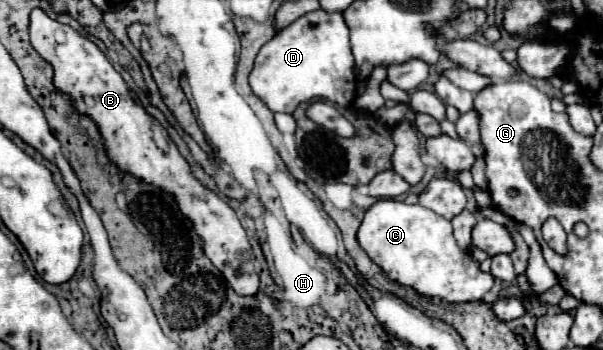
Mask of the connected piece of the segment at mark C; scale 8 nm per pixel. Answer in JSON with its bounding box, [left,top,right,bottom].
[357,199,495,303]

